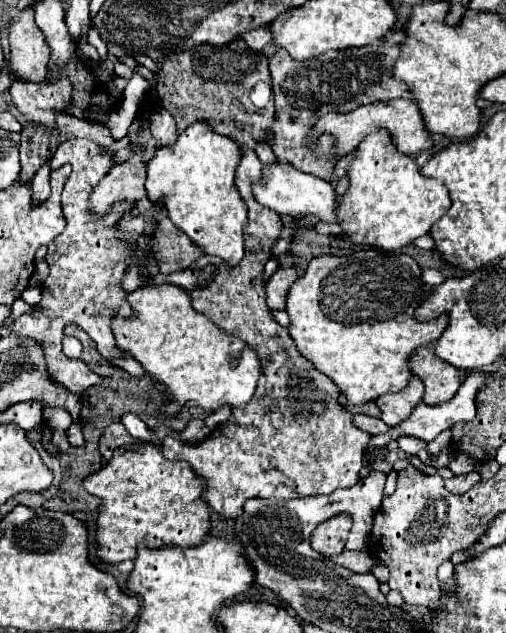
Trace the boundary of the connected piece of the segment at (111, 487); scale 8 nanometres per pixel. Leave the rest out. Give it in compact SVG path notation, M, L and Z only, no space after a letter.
M152 443L118 447L108 465L84 479L84 487L102 499L96 521L96 541L98 555L104 563L134 559L138 545L200 545L210 531L210 507L202 497L206 483L198 479L190 463L164 459L164 453Z

